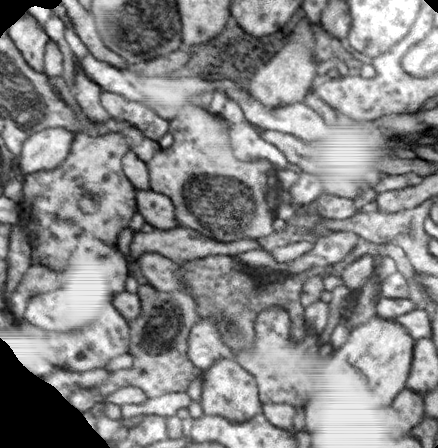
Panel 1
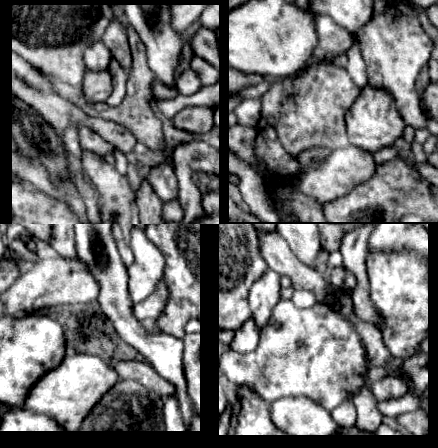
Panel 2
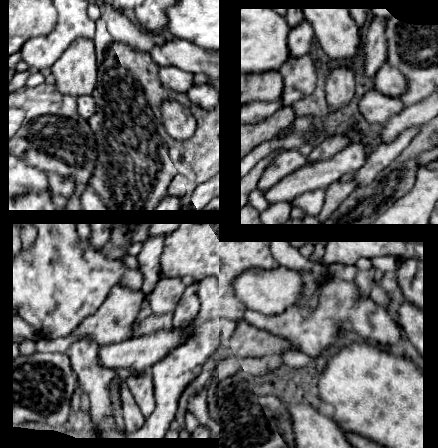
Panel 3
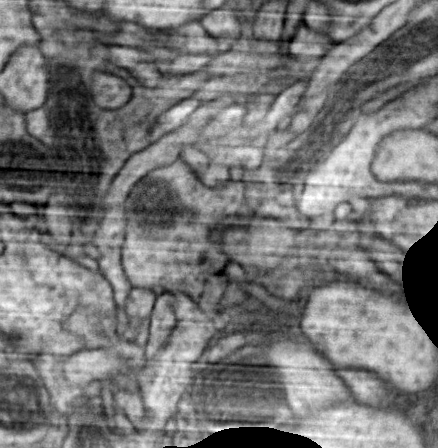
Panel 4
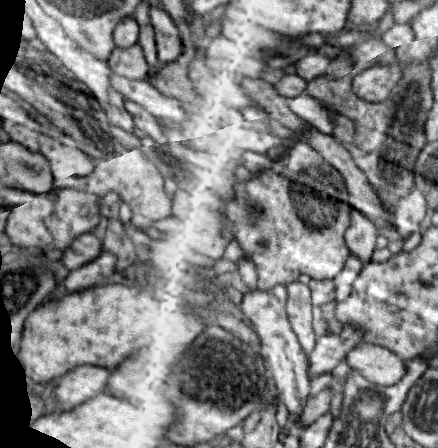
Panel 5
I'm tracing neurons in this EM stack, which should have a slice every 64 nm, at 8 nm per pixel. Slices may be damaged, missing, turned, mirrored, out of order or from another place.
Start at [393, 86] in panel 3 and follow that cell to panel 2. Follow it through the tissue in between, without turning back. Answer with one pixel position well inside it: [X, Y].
[98, 57]

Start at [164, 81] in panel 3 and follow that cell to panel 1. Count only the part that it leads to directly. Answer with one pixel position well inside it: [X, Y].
[315, 315]

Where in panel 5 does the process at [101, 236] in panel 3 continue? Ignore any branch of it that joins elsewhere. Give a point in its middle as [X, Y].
[411, 211]

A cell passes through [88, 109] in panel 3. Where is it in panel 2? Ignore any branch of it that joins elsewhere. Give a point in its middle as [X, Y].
[348, 168]

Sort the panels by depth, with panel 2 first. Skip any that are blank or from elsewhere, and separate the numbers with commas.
2, 1, 5, 4, 3

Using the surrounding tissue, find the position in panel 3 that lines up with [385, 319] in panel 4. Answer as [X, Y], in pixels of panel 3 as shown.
[410, 397]

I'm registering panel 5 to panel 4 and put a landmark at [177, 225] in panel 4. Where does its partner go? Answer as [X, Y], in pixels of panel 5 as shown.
[294, 212]

